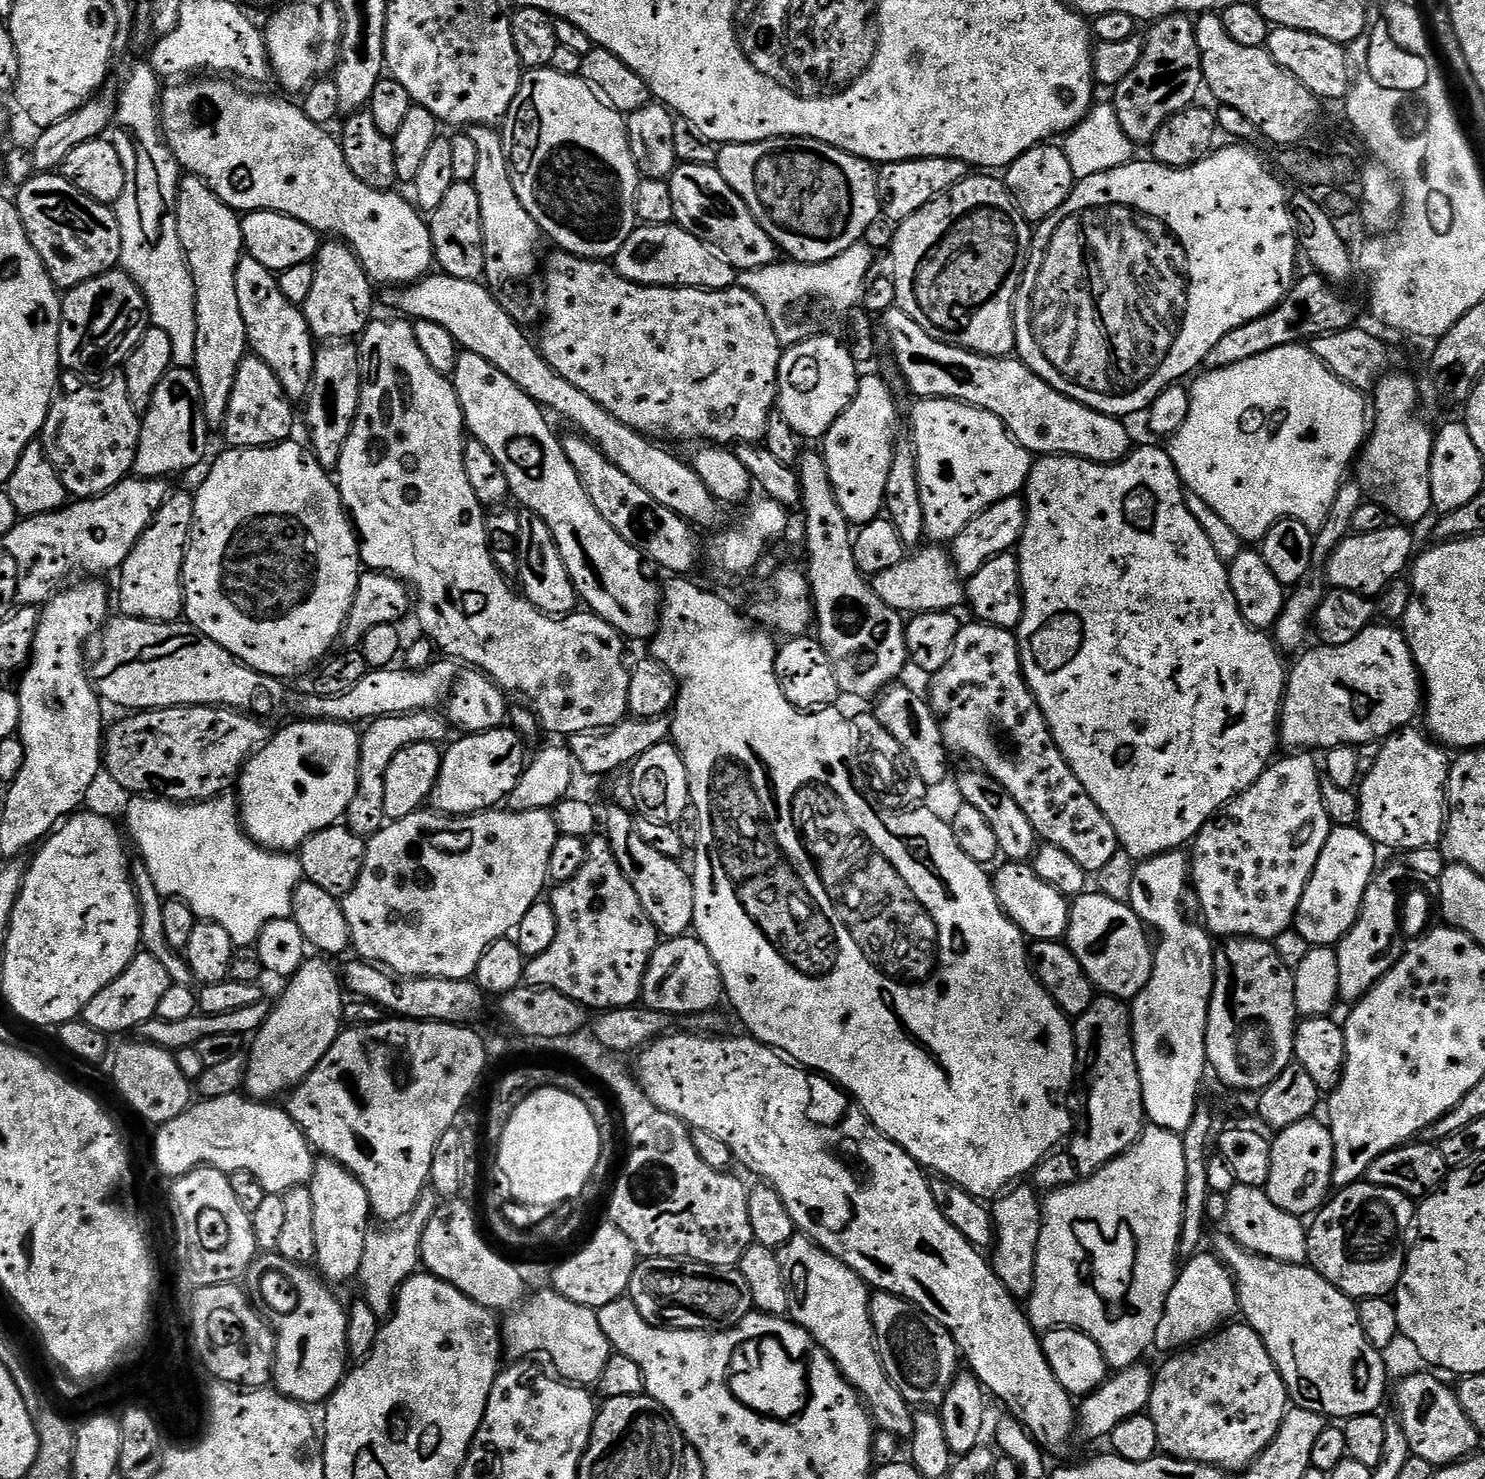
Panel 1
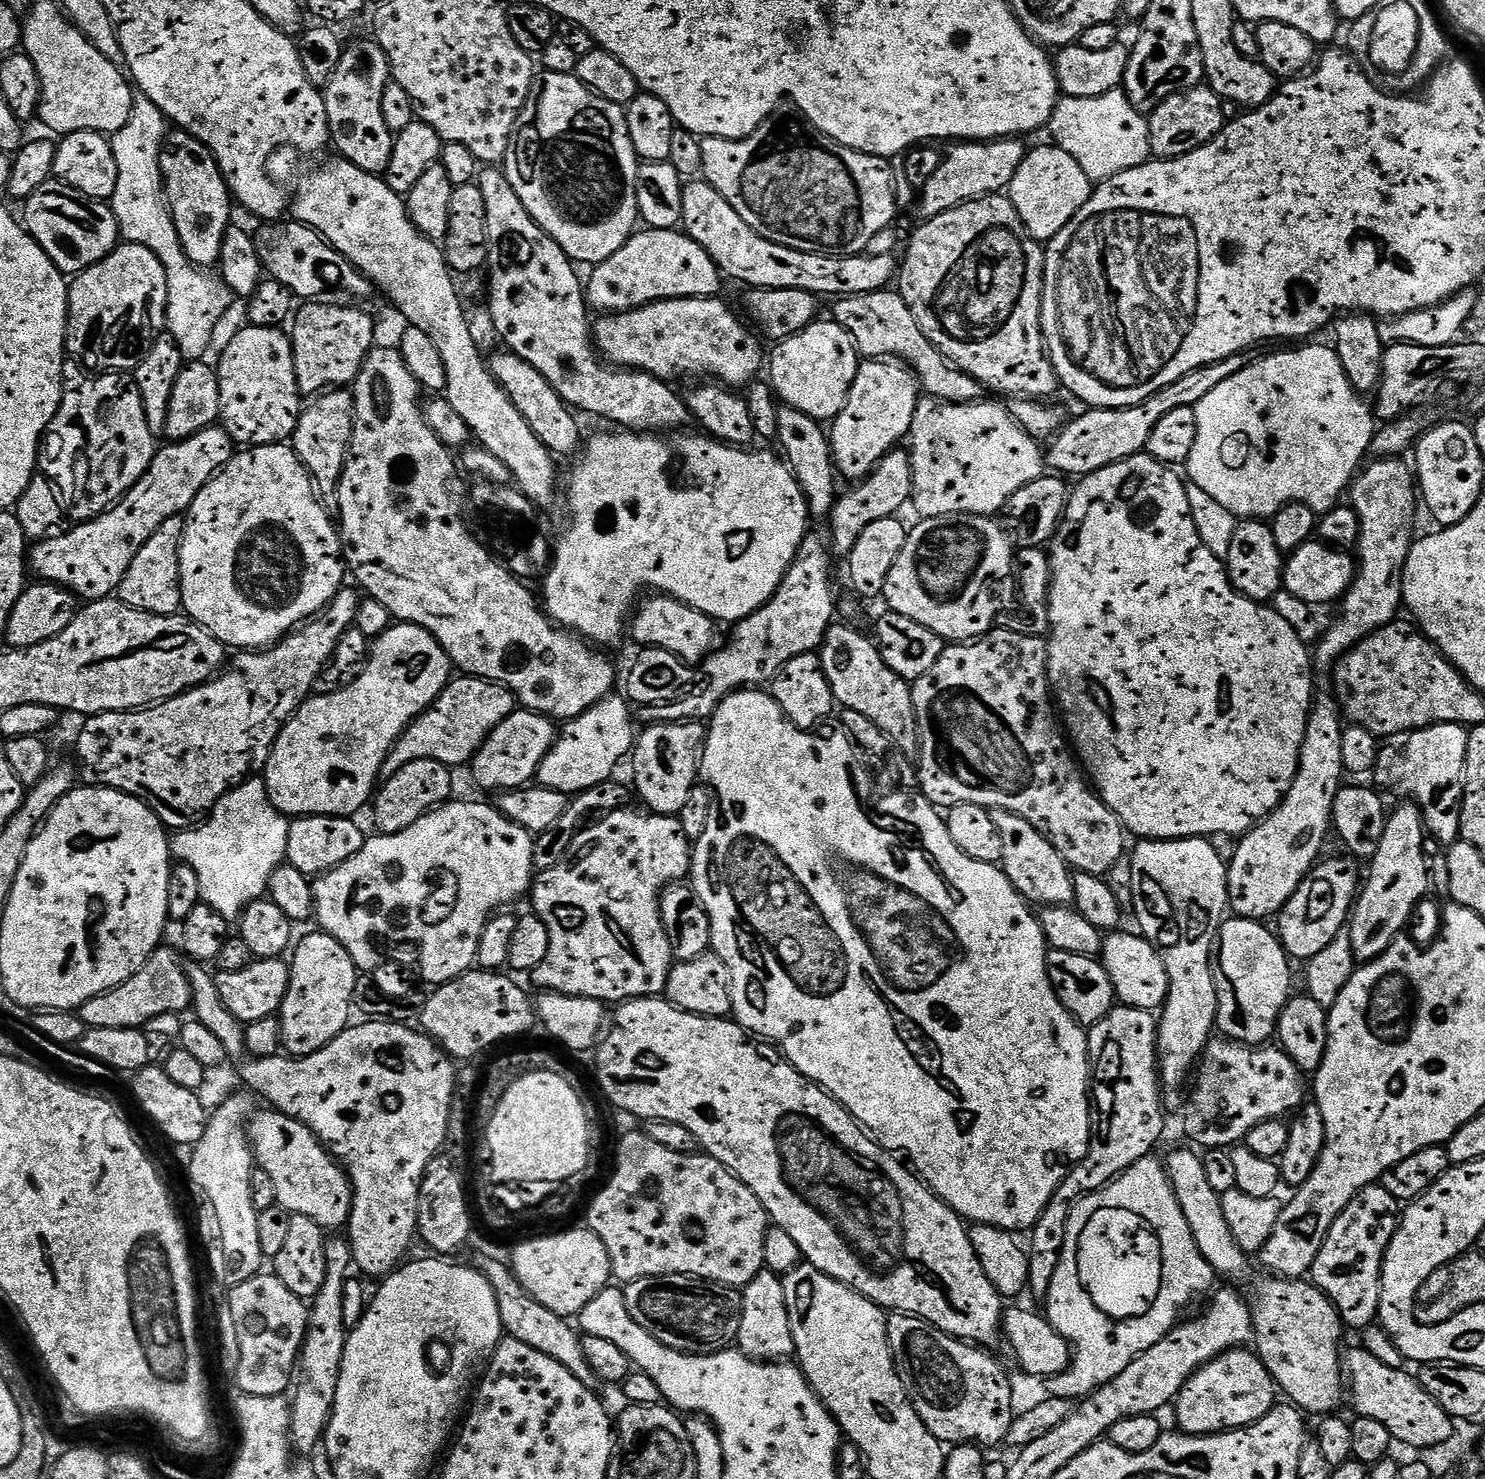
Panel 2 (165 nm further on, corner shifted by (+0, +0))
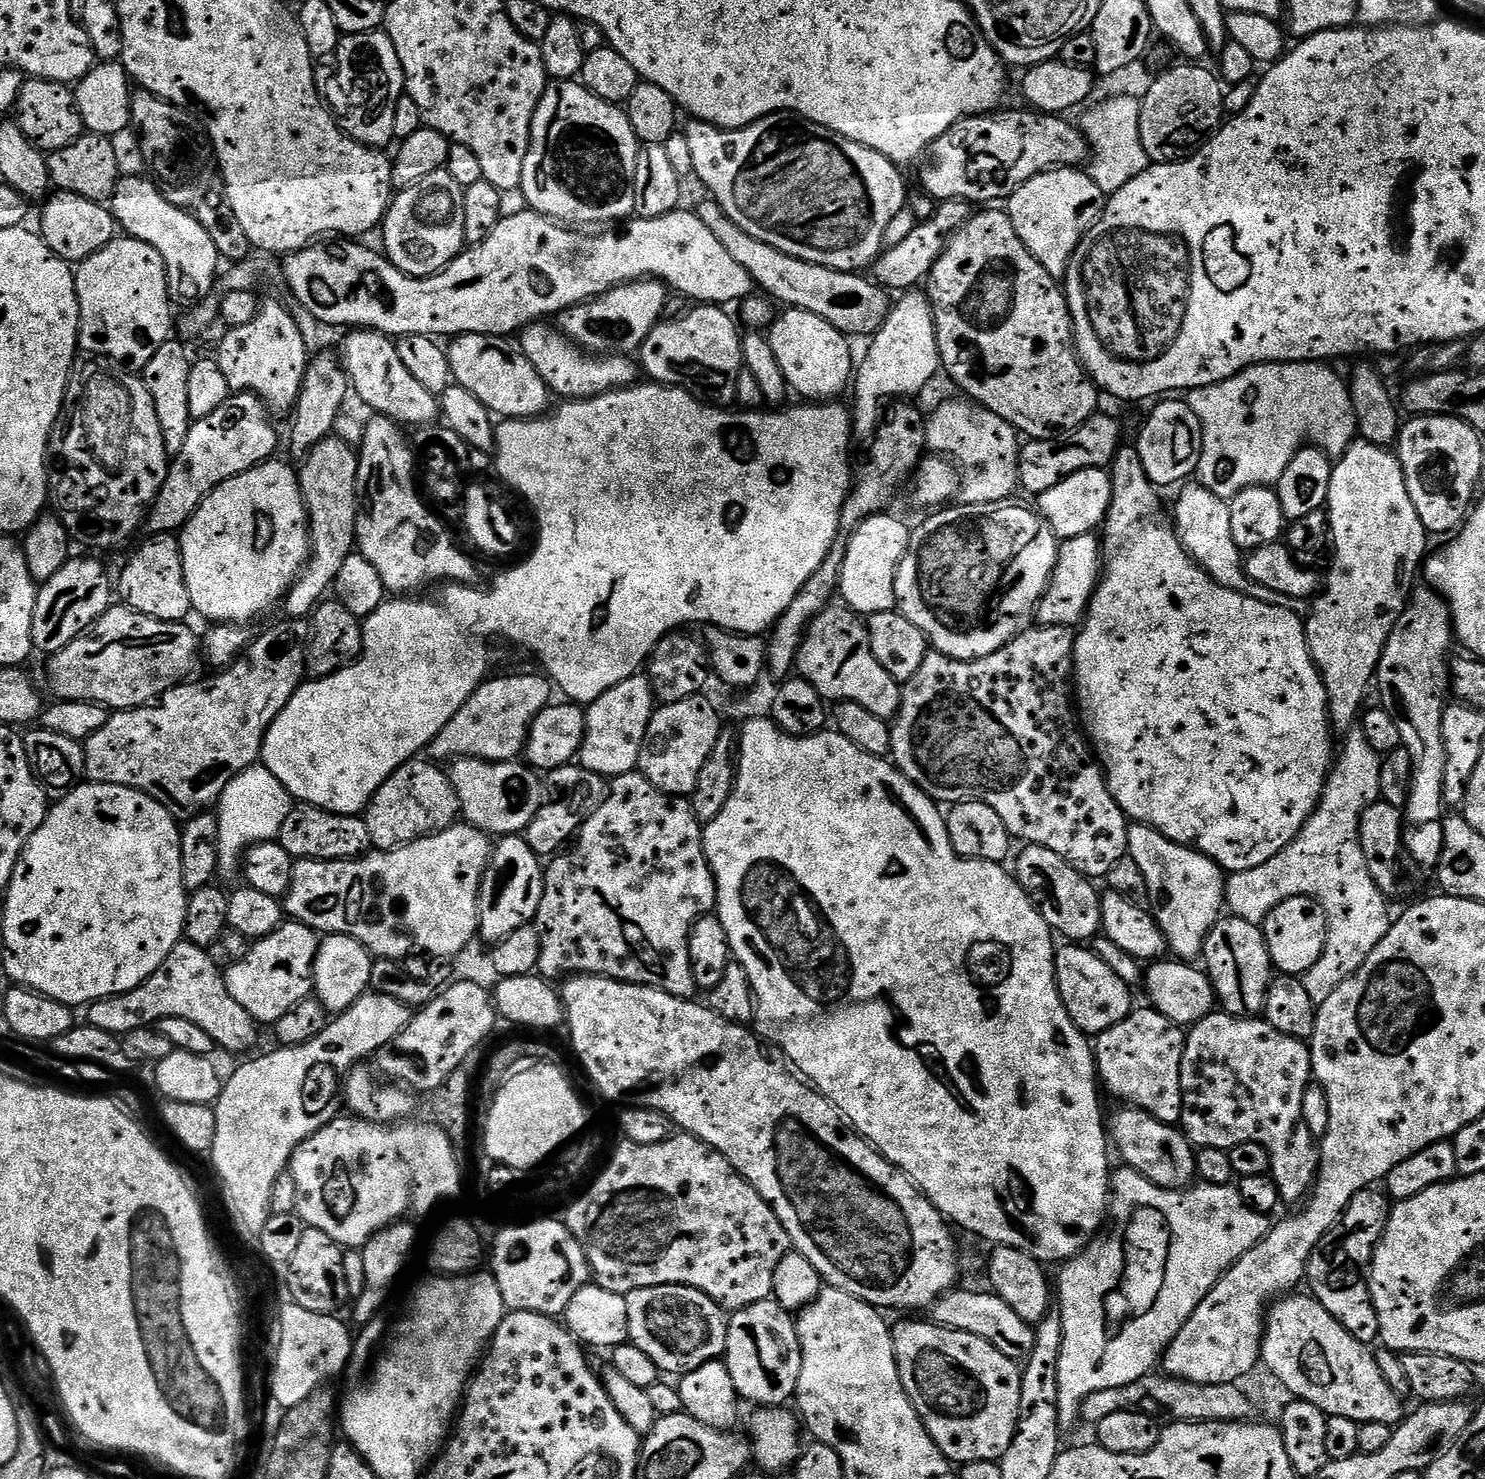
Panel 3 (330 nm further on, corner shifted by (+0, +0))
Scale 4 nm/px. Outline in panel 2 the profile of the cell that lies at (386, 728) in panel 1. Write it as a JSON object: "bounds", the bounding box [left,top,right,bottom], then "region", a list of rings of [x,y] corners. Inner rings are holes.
{"bounds":[380,674,517,780],"region":[[[471,674],[457,675],[449,680],[436,703],[425,710],[413,724],[409,724],[407,730],[398,738],[398,742],[392,747],[382,766],[380,780],[394,778],[394,774],[398,774],[398,770],[402,770],[402,766],[419,760],[437,760],[447,764],[453,770],[459,769],[459,764],[467,765],[476,755],[476,751],[484,745],[488,735],[502,722],[506,722],[506,718],[510,718],[510,714],[517,711],[517,708],[517,698],[505,684],[496,684],[492,680],[481,680],[479,676]]]}

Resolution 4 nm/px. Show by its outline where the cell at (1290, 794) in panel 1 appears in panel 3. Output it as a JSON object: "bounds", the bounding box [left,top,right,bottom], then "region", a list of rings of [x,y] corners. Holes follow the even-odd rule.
{"bounds":[1306,438,1430,734],"region":[[[1359,438],[1353,440],[1350,447],[1333,463],[1326,511],[1330,529],[1331,556],[1333,555],[1332,569],[1328,572],[1328,580],[1326,576],[1326,583],[1323,585],[1322,591],[1311,601],[1310,611],[1306,617],[1306,631],[1308,633],[1308,649],[1312,655],[1313,662],[1316,663],[1316,669],[1320,671],[1322,682],[1326,686],[1328,719],[1331,720],[1333,729],[1337,733],[1347,734],[1357,727],[1358,721],[1361,719],[1362,709],[1365,707],[1364,699],[1368,696],[1368,687],[1370,689],[1373,687],[1376,679],[1376,668],[1380,665],[1382,650],[1390,638],[1390,630],[1394,630],[1396,619],[1404,613],[1404,608],[1408,605],[1408,601],[1414,591],[1412,579],[1418,576],[1426,559],[1426,553],[1429,551],[1428,540],[1430,540],[1430,533],[1422,526],[1422,518],[1418,518],[1418,510],[1414,510],[1414,502],[1410,502],[1410,490],[1406,490],[1406,478],[1400,465],[1399,455],[1395,451],[1379,448]]]}

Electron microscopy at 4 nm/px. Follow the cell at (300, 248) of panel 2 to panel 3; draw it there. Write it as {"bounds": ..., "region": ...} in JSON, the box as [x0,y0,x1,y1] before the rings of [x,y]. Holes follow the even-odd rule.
{"bounds":[283,210,754,338],"region":[[[677,210],[649,220],[632,218],[621,227],[625,227],[621,232],[600,230],[597,236],[583,236],[580,233],[583,231],[549,220],[541,212],[523,211],[513,216],[505,215],[498,226],[494,226],[486,242],[471,245],[434,276],[408,276],[395,268],[387,256],[377,249],[376,253],[372,248],[363,248],[360,242],[316,242],[283,257],[284,284],[296,295],[295,303],[306,306],[306,310],[310,310],[310,314],[314,314],[314,318],[323,324],[349,324],[347,327],[352,330],[382,332],[393,338],[455,338],[466,334],[508,338],[528,325],[548,318],[544,316],[555,317],[567,308],[593,300],[620,284],[645,278],[661,281],[673,293],[681,292],[696,300],[692,302],[704,306],[728,306],[731,300],[741,302],[753,295],[754,285],[750,274],[746,274],[746,270],[734,262],[726,246],[722,246],[722,242],[718,242],[718,238],[706,230],[695,211]]]}

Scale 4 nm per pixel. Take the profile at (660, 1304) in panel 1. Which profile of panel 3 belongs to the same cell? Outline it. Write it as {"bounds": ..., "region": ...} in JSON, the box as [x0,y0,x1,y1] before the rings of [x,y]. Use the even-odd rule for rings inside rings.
{"bounds":[624,1284,729,1374],"region":[[[677,1284],[650,1286],[627,1293],[624,1301],[630,1343],[657,1364],[661,1373],[683,1374],[723,1357],[729,1317],[702,1290]]]}

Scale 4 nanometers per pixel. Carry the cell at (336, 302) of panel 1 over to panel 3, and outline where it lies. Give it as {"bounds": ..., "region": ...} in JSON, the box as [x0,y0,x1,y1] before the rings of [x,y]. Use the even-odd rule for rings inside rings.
{"bounds":[286,351,350,458],"region":[[[331,351],[315,353],[309,359],[308,369],[300,387],[300,396],[296,400],[296,407],[291,413],[292,429],[286,432],[286,448],[299,458],[307,457],[309,452],[318,446],[318,442],[329,439],[333,435],[333,428],[344,407],[344,399],[350,396],[348,376],[339,355],[331,356]]]}

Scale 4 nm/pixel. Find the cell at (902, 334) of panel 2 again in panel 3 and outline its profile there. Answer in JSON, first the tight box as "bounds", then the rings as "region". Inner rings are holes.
{"bounds":[698,198,890,338],"region":[[[704,198],[700,208],[698,207],[698,215],[706,230],[710,230],[710,234],[714,234],[714,238],[718,238],[722,246],[726,246],[726,250],[734,257],[734,262],[738,262],[738,266],[742,266],[742,270],[750,274],[753,285],[777,305],[784,304],[780,306],[801,308],[810,314],[818,314],[818,318],[830,322],[830,326],[849,338],[871,338],[886,322],[890,307],[889,293],[867,275],[839,272],[833,268],[824,268],[821,264],[811,264],[782,254],[782,250],[746,234],[746,230],[739,228],[714,199]]]}

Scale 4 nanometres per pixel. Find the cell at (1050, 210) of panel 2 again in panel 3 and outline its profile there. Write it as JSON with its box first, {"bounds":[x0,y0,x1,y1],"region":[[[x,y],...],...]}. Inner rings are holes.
{"bounds":[1006,168,1106,278],"region":[[[1050,168],[1030,178],[1006,201],[1006,211],[1018,238],[1050,275],[1063,278],[1085,234],[1104,213],[1106,194],[1080,168]]]}

